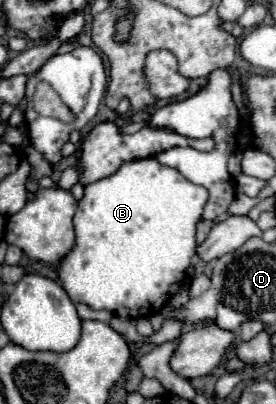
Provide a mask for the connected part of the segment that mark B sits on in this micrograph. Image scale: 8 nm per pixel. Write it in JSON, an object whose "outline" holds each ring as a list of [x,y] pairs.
{"outline":[[[154,156],[152,158],[140,158],[140,160],[130,160],[124,162],[112,176],[106,176],[98,182],[92,182],[88,186],[84,186],[84,196],[78,202],[78,210],[74,214],[74,230],[76,230],[76,244],[72,248],[72,252],[68,256],[64,256],[64,260],[60,262],[60,280],[62,286],[66,288],[68,296],[74,302],[84,302],[94,310],[110,310],[116,316],[128,318],[128,316],[148,316],[152,312],[162,310],[162,306],[170,300],[170,296],[176,294],[176,290],[180,288],[180,284],[186,280],[186,270],[192,264],[194,256],[196,256],[196,224],[202,218],[204,206],[208,200],[208,190],[204,186],[192,184],[188,182],[178,170],[170,168],[170,166],[162,166]]]}

